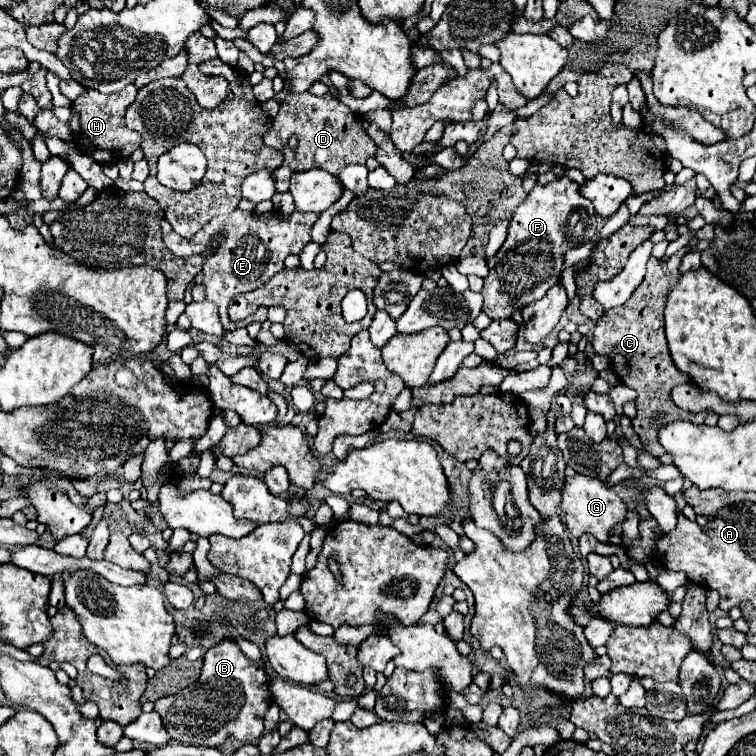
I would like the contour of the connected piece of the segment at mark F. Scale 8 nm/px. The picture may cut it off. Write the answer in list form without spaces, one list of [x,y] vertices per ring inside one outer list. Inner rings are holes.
[[[558,177],[548,185],[536,185],[524,205],[514,211],[508,237],[492,259],[494,269],[490,269],[482,287],[482,311],[490,319],[510,319],[512,309],[522,309],[540,299],[560,281],[564,253],[596,239],[596,219],[598,215],[592,209],[592,201],[580,193],[580,185],[572,179]]]

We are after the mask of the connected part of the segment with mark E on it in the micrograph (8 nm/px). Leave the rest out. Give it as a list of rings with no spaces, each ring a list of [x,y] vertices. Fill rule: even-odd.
[[[294,211],[292,215],[284,215],[280,213],[280,217],[258,217],[258,215],[244,215],[238,221],[210,221],[208,225],[204,225],[194,237],[186,239],[180,237],[178,233],[168,233],[164,235],[164,245],[174,253],[174,255],[184,255],[184,257],[192,257],[192,255],[206,255],[206,263],[204,263],[204,285],[206,285],[206,299],[216,303],[220,309],[220,321],[224,325],[224,329],[234,331],[240,327],[246,327],[248,323],[264,323],[268,317],[266,311],[256,311],[252,315],[252,319],[244,319],[240,323],[234,323],[228,319],[228,303],[234,295],[252,291],[262,287],[272,275],[276,275],[282,267],[284,267],[284,259],[290,253],[300,253],[302,247],[310,241],[310,227],[314,225],[314,221],[318,219],[316,213],[300,213]],[[212,237],[220,237],[220,245],[216,249],[212,249]]]

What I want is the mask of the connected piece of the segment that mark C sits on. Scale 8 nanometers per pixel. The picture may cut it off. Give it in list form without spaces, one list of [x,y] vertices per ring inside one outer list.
[[[650,257],[648,271],[640,287],[632,293],[632,297],[624,305],[604,313],[604,317],[596,323],[594,337],[592,337],[594,351],[600,355],[610,355],[612,369],[616,371],[618,379],[626,387],[634,387],[638,391],[638,397],[636,397],[638,415],[632,421],[632,425],[644,449],[650,451],[654,457],[666,455],[664,447],[658,443],[658,423],[652,421],[656,413],[660,411],[666,413],[662,419],[688,419],[688,421],[708,423],[708,425],[718,423],[718,415],[714,411],[690,413],[680,407],[674,407],[674,401],[670,399],[672,387],[680,383],[692,383],[692,379],[686,373],[680,373],[676,365],[672,365],[672,357],[668,353],[668,343],[666,343],[666,333],[664,333],[664,307],[666,307],[668,293],[670,293],[668,275],[664,273],[662,263]]]

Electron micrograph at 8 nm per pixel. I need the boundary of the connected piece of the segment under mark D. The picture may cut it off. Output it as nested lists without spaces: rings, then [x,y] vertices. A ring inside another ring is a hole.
[[[310,93],[286,95],[286,99],[280,103],[278,115],[274,117],[274,125],[264,135],[264,145],[284,153],[284,163],[274,171],[276,191],[280,193],[288,191],[290,177],[296,171],[308,171],[312,167],[318,167],[338,175],[340,169],[344,169],[344,165],[366,163],[366,159],[376,157],[376,143],[368,137],[360,115],[350,111],[330,93],[322,97]],[[290,135],[298,137],[296,149],[288,147]]]

